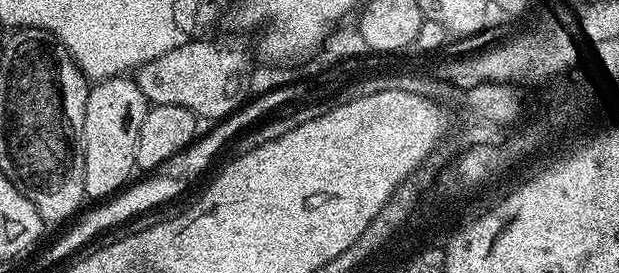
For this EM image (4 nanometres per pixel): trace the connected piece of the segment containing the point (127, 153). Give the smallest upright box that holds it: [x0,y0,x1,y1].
[84,76,150,200]

